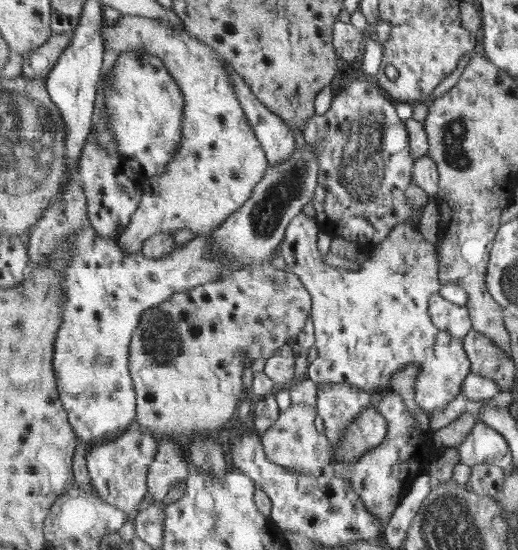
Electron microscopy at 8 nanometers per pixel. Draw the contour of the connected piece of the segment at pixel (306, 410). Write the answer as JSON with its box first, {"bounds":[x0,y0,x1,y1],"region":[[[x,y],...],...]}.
{"bounds":[262,402,333,476],"region":[[[294,402],[285,411],[280,412],[280,418],[262,437],[268,458],[297,475],[319,476],[331,472],[333,446],[325,433],[321,434],[315,429],[317,414],[317,408],[313,405]]]}

